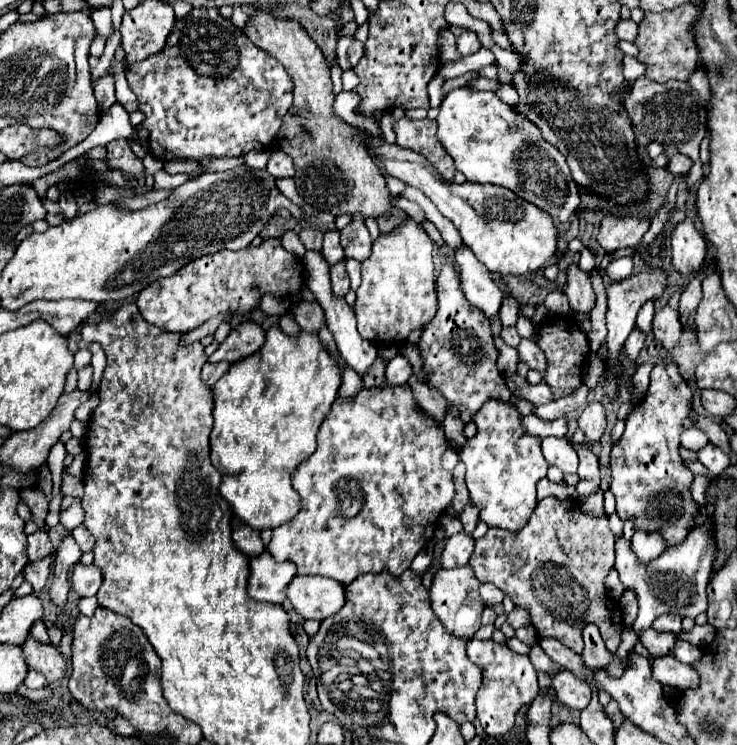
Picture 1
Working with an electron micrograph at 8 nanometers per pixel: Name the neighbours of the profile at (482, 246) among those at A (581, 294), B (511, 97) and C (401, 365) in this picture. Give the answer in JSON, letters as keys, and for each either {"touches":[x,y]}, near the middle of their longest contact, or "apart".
{"A":"apart","B":"apart","C":"apart"}

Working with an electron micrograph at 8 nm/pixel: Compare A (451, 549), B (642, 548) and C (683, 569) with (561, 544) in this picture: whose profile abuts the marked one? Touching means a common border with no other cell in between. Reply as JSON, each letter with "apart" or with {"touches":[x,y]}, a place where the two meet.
{"A":{"touches":[471,552]},"B":"apart","C":{"touches":[615,554]}}

